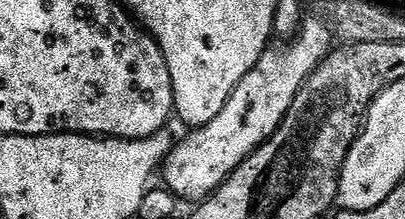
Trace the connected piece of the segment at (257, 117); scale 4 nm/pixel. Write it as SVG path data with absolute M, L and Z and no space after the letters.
M308 16L300 25L298 36L290 40L286 44L287 47L266 49L262 59L253 67L253 71L249 71L249 75L245 75L245 79L241 79L241 83L237 83L233 95L229 95L225 107L221 107L221 115L217 115L217 119L213 119L213 123L202 125L199 129L191 129L184 141L176 140L172 144L171 154L163 160L161 166L161 178L163 177L164 181L162 184L176 198L191 201L190 203L202 202L231 176L231 172L238 165L243 164L246 157L251 156L264 141L271 140L273 134L279 130L279 124L285 119L289 107L293 107L293 99L297 95L297 91L301 91L305 79L309 75L313 75L315 68L327 58L327 54L333 48L332 26L326 20L323 21Z

